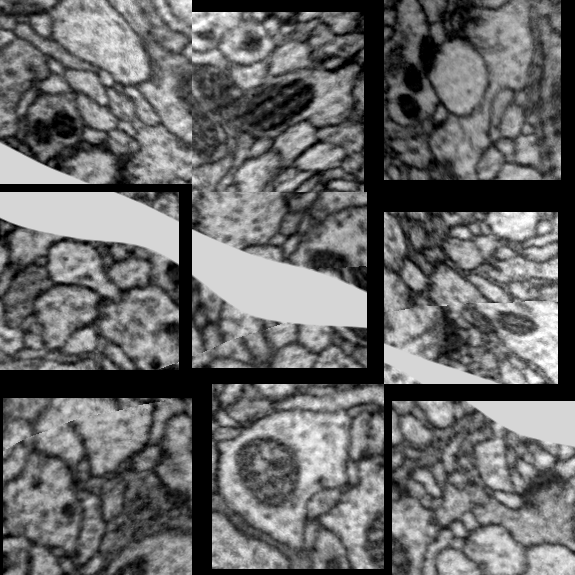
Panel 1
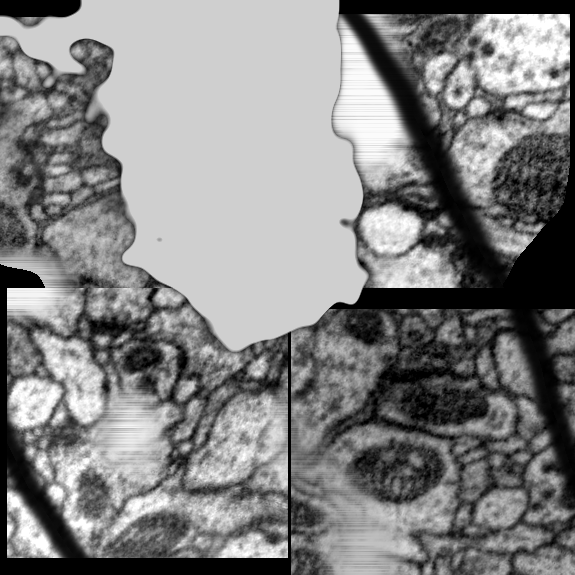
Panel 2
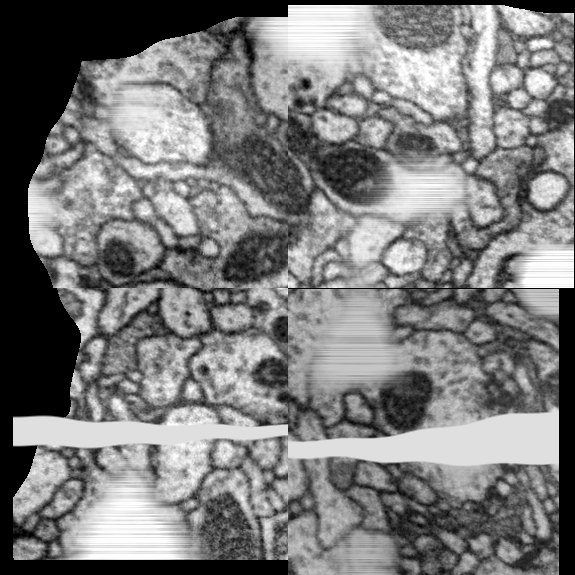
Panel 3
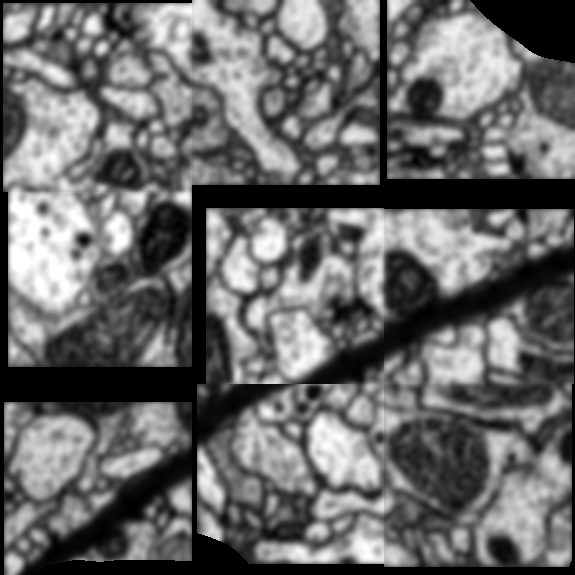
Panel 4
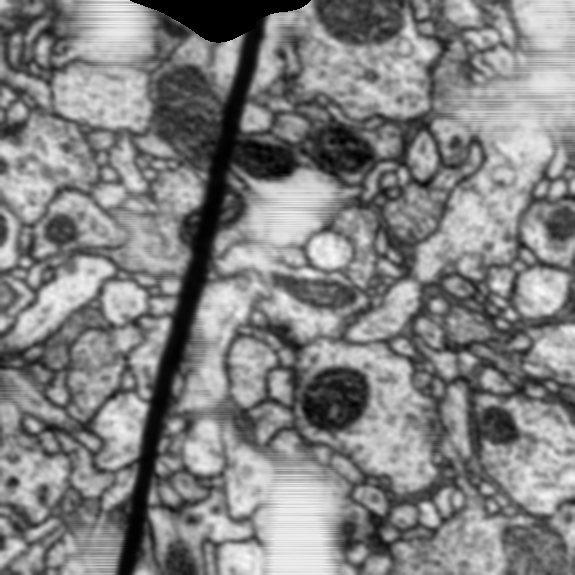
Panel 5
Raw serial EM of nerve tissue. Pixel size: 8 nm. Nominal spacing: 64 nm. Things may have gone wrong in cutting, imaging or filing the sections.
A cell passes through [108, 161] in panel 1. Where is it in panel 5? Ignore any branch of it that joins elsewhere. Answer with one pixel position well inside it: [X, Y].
[76, 285]

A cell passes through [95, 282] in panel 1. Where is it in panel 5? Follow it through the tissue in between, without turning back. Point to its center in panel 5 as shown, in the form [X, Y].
[123, 302]

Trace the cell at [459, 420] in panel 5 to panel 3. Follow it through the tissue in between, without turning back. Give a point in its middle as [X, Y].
[538, 480]

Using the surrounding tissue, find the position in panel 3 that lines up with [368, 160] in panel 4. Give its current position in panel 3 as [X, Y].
[492, 365]

